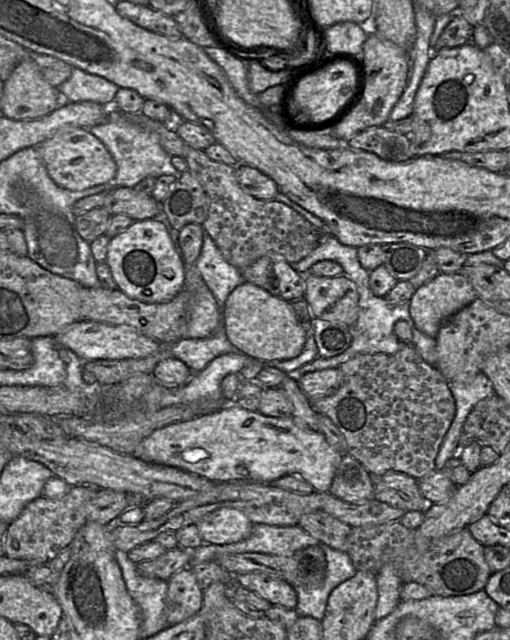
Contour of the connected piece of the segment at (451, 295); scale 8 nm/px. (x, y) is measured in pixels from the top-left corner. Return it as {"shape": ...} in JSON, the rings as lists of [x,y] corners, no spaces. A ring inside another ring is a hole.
{"shape":[[[440,272],[434,278],[415,289],[409,300],[410,316],[421,332],[435,338],[444,321],[475,298],[477,298],[477,293],[463,273]]]}

